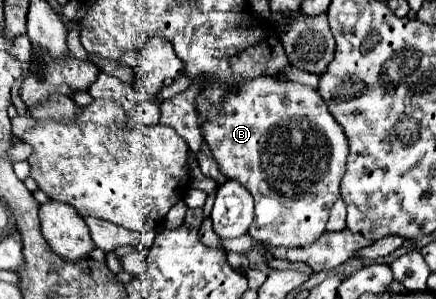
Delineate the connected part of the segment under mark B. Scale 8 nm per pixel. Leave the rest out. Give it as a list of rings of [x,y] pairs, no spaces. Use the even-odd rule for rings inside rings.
[[[259,77],[239,81],[239,89],[235,91],[227,91],[225,85],[209,85],[209,89],[199,93],[199,101],[195,101],[195,105],[199,109],[199,129],[219,165],[219,171],[227,179],[239,181],[255,199],[255,219],[247,233],[269,247],[307,247],[315,243],[325,231],[331,205],[339,199],[339,183],[345,173],[349,153],[343,127],[331,117],[317,89],[287,79]],[[307,175],[315,177],[315,193],[297,193],[297,183]]]

